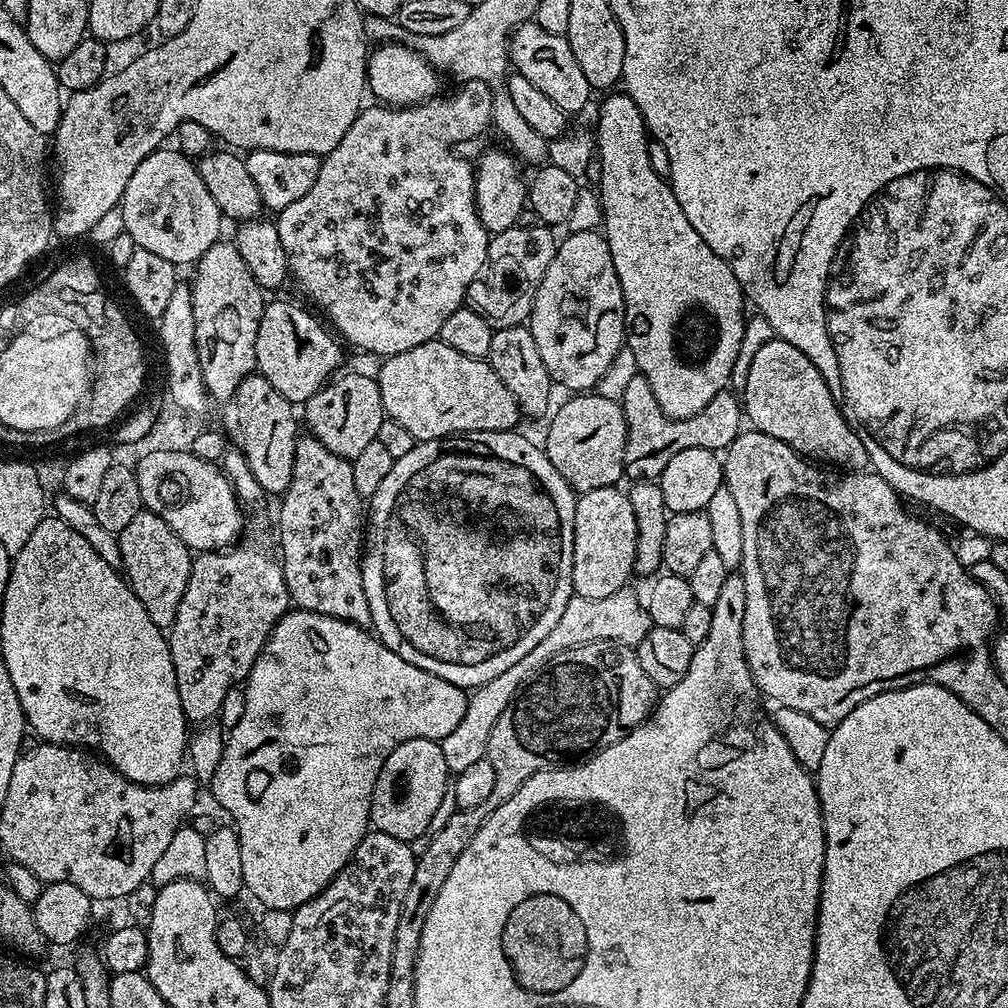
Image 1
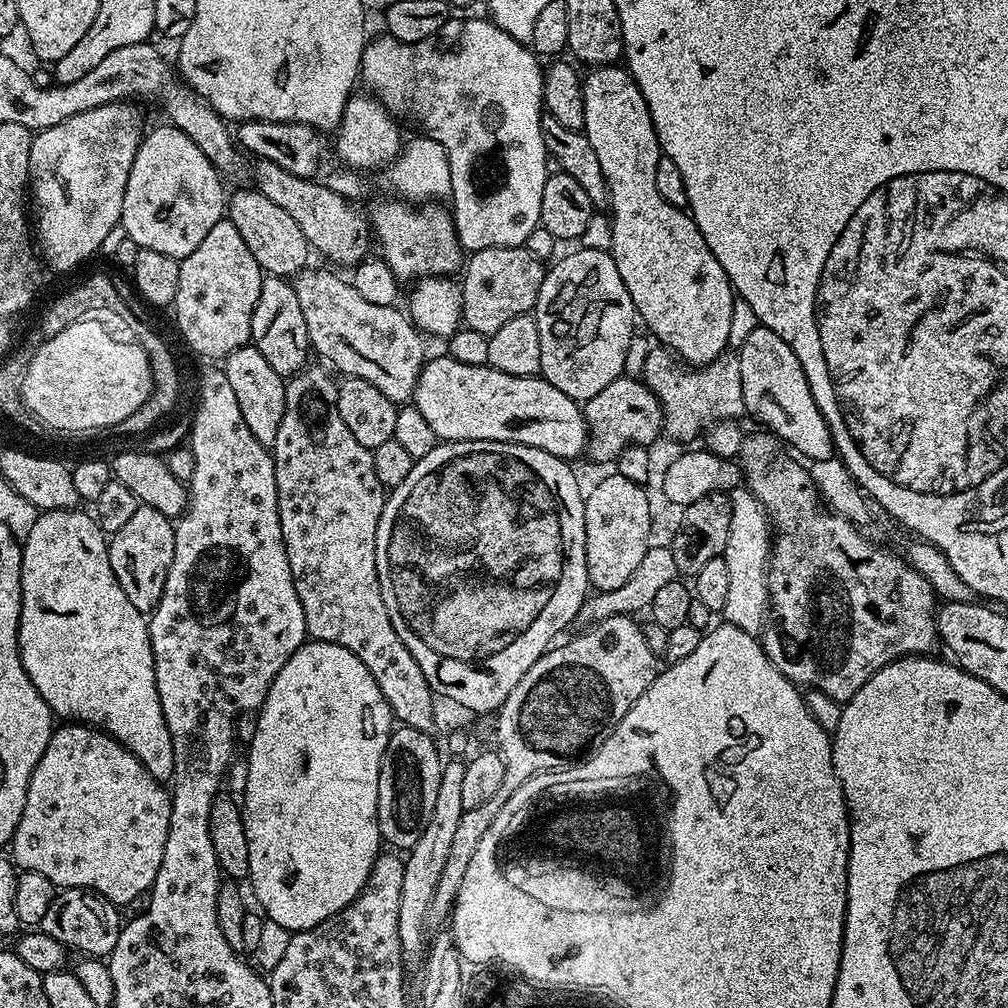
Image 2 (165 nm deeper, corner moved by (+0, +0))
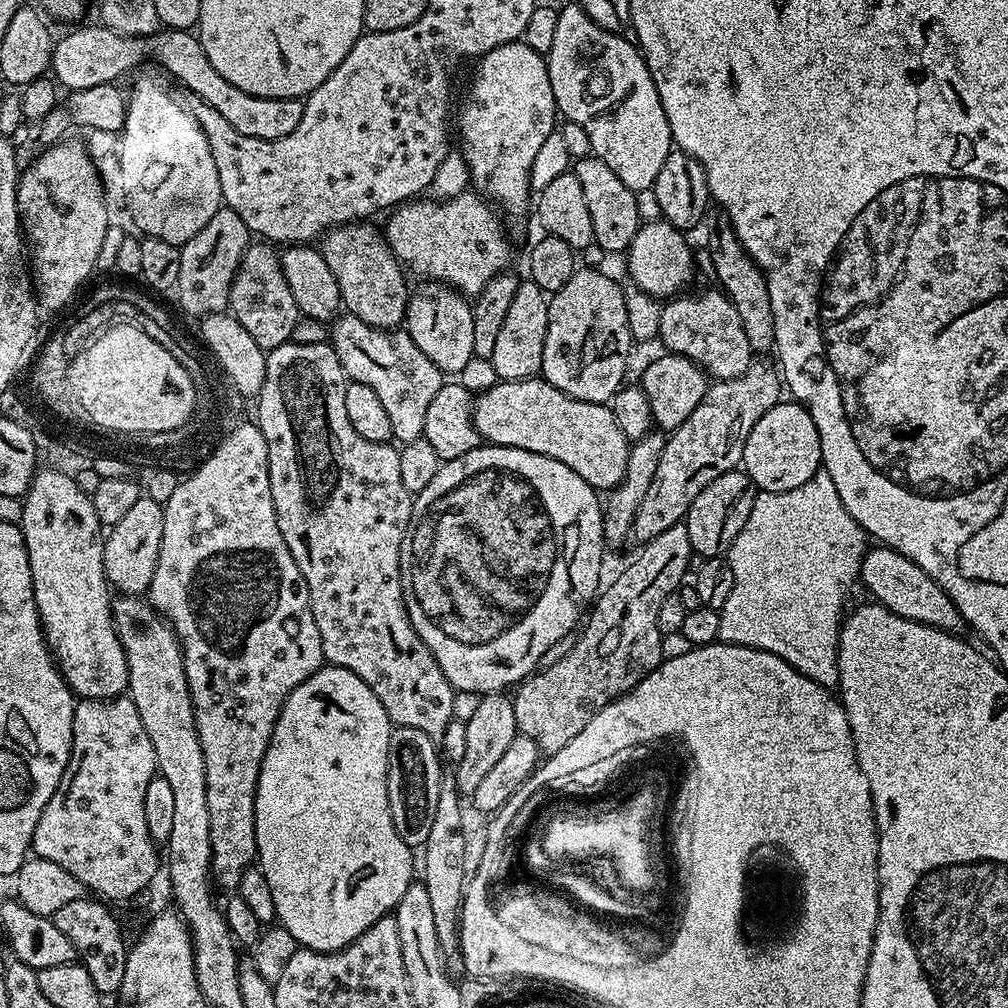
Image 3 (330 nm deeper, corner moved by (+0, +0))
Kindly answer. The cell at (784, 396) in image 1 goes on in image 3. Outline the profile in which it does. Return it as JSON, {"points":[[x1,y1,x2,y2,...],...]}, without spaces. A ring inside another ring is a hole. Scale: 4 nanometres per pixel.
{"points":[[721,222,716,228,716,253,712,256,712,268,716,271,719,287,724,295,732,300,738,318,742,318,742,327,746,329,746,339,750,341,753,353,771,353,776,347,774,338,774,314,770,310,770,290,768,280,760,267,750,258,750,254,740,244,736,231,727,222]]}

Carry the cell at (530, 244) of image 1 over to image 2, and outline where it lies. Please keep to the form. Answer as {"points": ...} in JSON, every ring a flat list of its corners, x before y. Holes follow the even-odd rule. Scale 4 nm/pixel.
{"points":[[521,246,519,248,487,248,486,250,478,250,477,252,471,253,467,257,466,263,462,268,462,287,461,287,461,314,463,316,462,324,463,327,469,328,470,330,478,330,478,334,489,337,494,335,498,330,502,330,502,326,506,326,506,322,510,322,510,318,518,318,519,316,529,315,536,307,536,299,538,298,538,290,542,286,544,281,544,274,546,271,545,265,540,265,540,260,532,252,527,252,527,247]]}

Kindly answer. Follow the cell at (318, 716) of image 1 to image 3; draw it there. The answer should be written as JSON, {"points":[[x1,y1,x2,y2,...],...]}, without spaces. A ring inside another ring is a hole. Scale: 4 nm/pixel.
{"points":[[325,666,318,669,314,674,310,674,310,678,306,678,306,682,302,682,290,693,284,700,284,705,280,708,278,714,278,722,272,731,270,742,266,746,266,754,262,758,262,766,258,774,258,782,256,783,256,797,254,798,254,834,256,835,256,860,258,861,258,869,265,876,266,883,270,886,270,894,273,895,274,906,276,907,276,920,279,927,290,930,290,934,294,934,297,945,301,948,312,948,315,952,337,952,339,948,345,948,350,942,354,942,365,932,370,930,370,926,374,926,374,922,378,922,378,918,395,913,398,902,402,898,402,894,406,894,406,890,414,882,412,876,412,852,413,849,406,842,402,842,402,838,398,838,398,830,394,830,394,818,390,818,390,806,388,805,388,751,390,750,390,738,392,737,392,729,394,722,386,714,386,710,382,706,382,702,378,702,378,698,374,694,374,690,370,690,370,686,366,686,366,682,362,682,362,678,358,678,358,674,354,674,345,668,335,666]]}

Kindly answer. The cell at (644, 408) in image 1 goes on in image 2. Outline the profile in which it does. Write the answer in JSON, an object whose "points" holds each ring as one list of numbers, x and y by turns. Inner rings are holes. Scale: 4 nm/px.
{"points":[[653,346,650,354,646,354,646,366,642,366,640,376,645,386,658,398,664,411,663,435,669,436,672,440,692,440,696,435,697,439,711,424,717,424,720,420,739,421,745,415,742,398,742,366,740,357,735,351,726,350,709,364,693,366,685,364,671,348]]}

